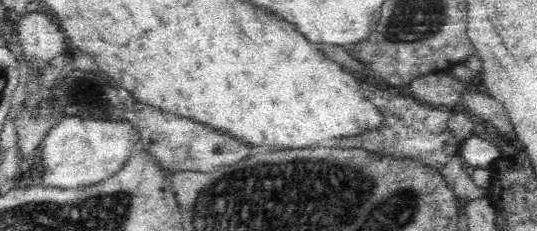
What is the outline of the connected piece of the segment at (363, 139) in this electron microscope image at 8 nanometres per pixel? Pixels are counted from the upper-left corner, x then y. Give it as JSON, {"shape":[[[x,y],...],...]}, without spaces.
{"shape":[[[359,83],[359,90],[379,109],[381,122],[375,127],[376,129],[336,139],[336,146],[339,148],[368,150],[391,158],[411,157],[438,169],[448,164],[456,157],[456,153],[459,153],[460,139],[453,134],[449,126],[452,108],[443,105],[443,108],[441,106],[436,109],[414,95],[394,95],[386,89],[368,83]]]}

